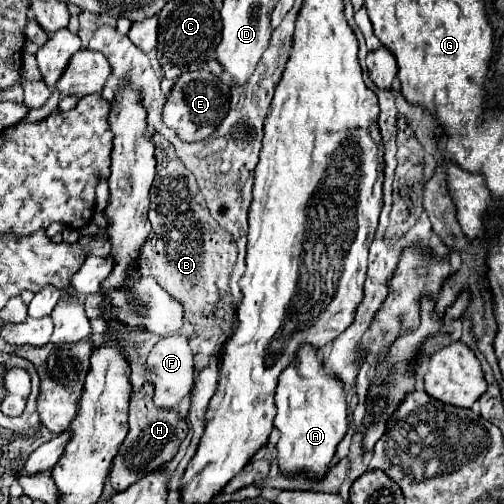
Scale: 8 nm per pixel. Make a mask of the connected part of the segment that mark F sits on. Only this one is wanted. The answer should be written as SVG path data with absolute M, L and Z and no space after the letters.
M174 334L160 340L146 358L146 378L154 384L154 402L160 408L176 408L184 396L190 394L194 386L194 362L192 348L188 346L186 336Z

